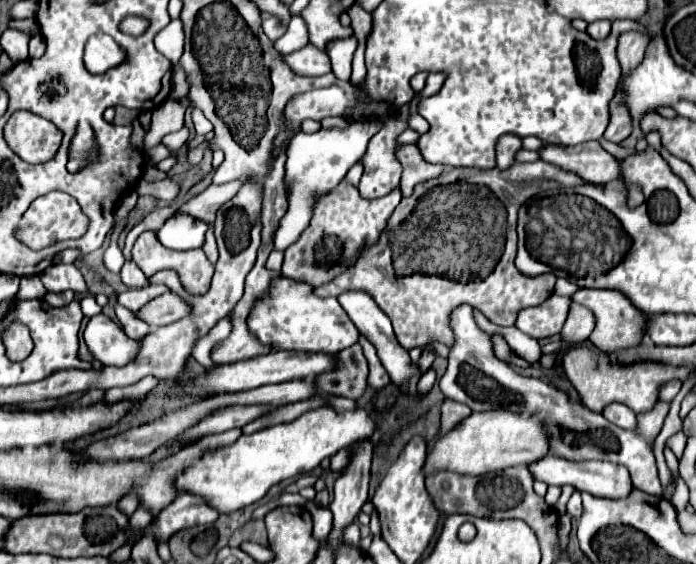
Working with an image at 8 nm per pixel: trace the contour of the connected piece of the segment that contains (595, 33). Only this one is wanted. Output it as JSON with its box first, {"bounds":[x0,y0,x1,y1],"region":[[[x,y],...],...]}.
{"bounds":[587,21,611,39],"region":[[[609,21],[591,23],[591,25],[587,27],[587,33],[589,33],[593,39],[605,39],[605,37],[609,37],[609,33],[611,33],[611,23],[609,23]]]}

